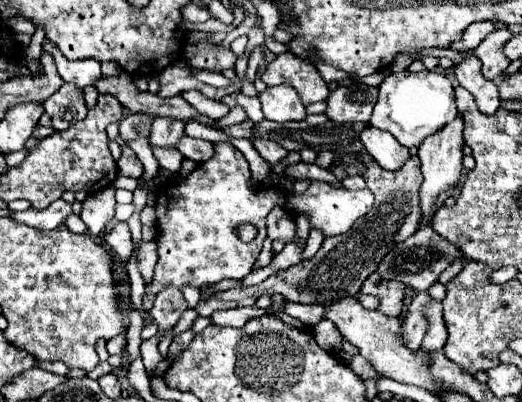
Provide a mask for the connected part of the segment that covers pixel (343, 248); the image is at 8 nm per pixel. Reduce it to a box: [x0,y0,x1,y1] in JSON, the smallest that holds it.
[196,151,422,317]

